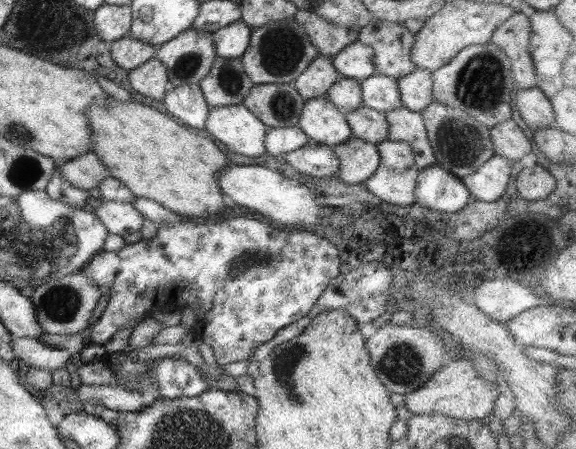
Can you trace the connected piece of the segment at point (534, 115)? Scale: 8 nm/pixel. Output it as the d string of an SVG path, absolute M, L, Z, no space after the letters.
M538 87L517 92L515 106L532 130L553 125L554 113L550 101Z

